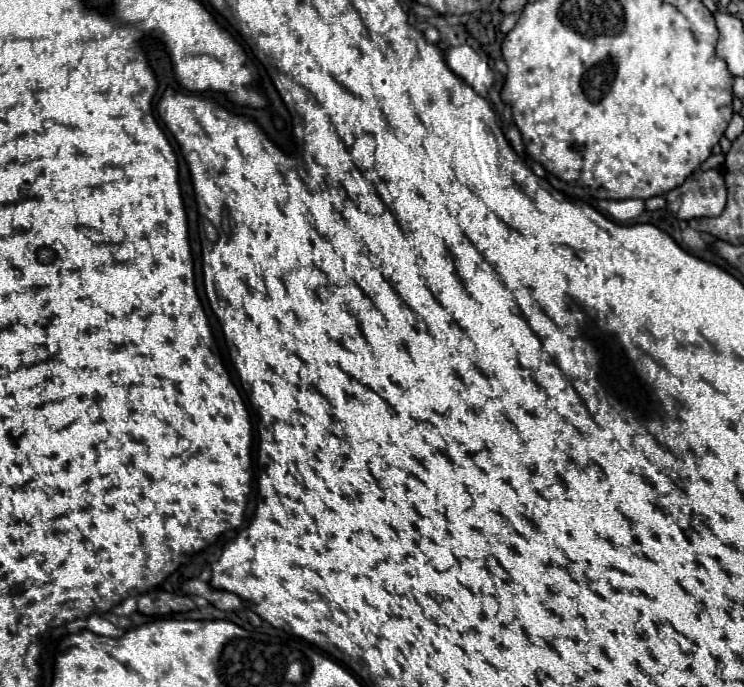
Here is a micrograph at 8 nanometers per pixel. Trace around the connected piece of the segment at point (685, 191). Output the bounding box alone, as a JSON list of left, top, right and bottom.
[667,169,727,219]

